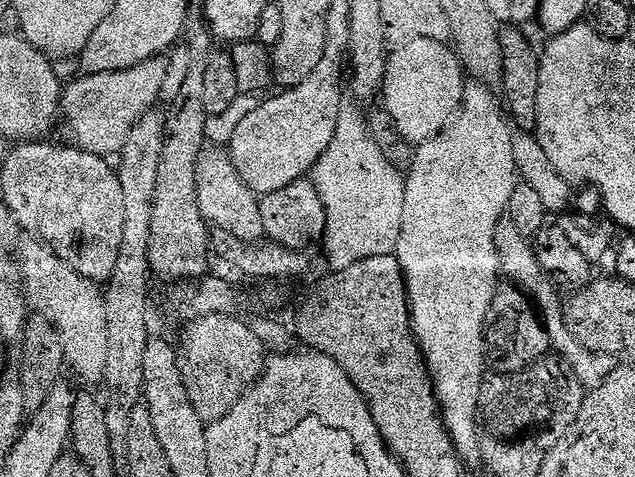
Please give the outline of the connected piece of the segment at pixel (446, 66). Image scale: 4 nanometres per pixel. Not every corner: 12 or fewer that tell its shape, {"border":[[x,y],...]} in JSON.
{"border":[[407,40],[389,53],[382,92],[417,146],[461,108],[453,47]]}

